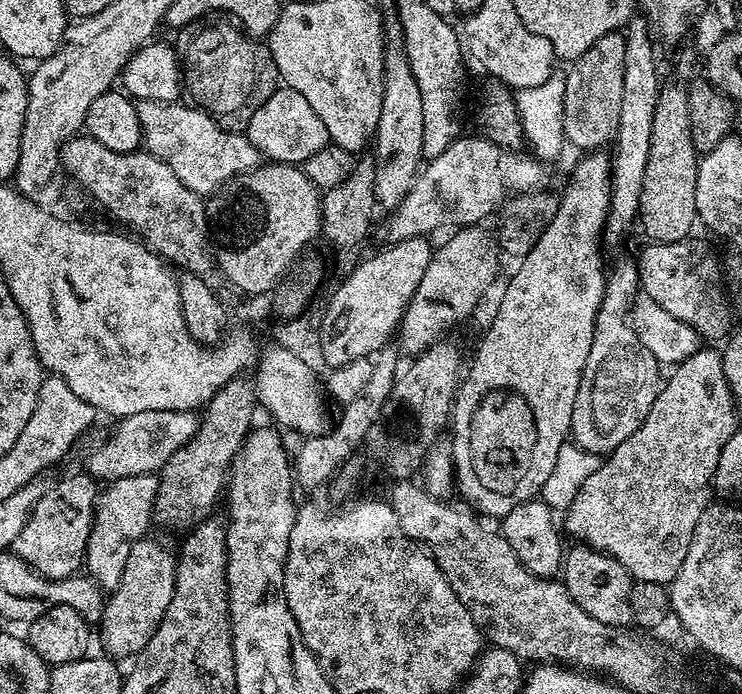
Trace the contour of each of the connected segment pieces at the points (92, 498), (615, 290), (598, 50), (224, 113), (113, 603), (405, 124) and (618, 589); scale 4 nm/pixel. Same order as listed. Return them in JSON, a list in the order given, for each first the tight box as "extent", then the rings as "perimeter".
[{"extent":[11,474,97,580],"perimeter":[[[87,474],[58,481],[56,488],[49,487],[43,498],[32,507],[32,513],[13,542],[11,551],[51,580],[77,575],[84,563],[97,495],[97,481]]]},{"extent":[571,260,662,457],"perimeter":[[[620,260],[616,265],[611,265],[610,275],[604,282],[604,297],[599,314],[596,315],[596,325],[594,326],[594,338],[590,342],[590,358],[586,358],[586,366],[582,370],[582,378],[578,382],[578,398],[574,398],[574,410],[572,411],[571,439],[582,450],[593,452],[595,456],[603,457],[612,452],[650,414],[650,406],[654,406],[654,398],[660,393],[662,387],[662,365],[660,361],[650,354],[640,344],[640,339],[630,327],[629,312],[630,302],[635,300],[641,291],[639,270],[637,261]]]},{"extent":[562,31,626,150],"perimeter":[[[623,31],[602,34],[586,54],[582,54],[577,60],[571,61],[569,72],[564,76],[566,94],[564,95],[564,109],[562,118],[564,119],[564,138],[569,145],[580,150],[600,150],[611,145],[616,138],[616,131],[619,128],[621,117],[622,88],[625,81],[626,67],[626,40]]]},{"extent":[175,18,280,129],"perimeter":[[[201,18],[179,29],[175,36],[183,91],[186,96],[188,92],[187,99],[195,107],[207,112],[220,127],[243,129],[254,110],[276,92],[280,75],[267,43],[249,36],[235,23],[224,18]]]},{"extent":[98,538,177,657],"perimeter":[[[145,538],[130,546],[126,570],[122,570],[118,586],[105,599],[104,612],[98,621],[103,651],[109,657],[135,657],[147,646],[150,638],[154,638],[154,630],[158,630],[166,614],[166,606],[170,606],[170,598],[174,598],[177,563],[177,553],[173,549],[171,552],[160,540]]]},{"extent":[374,7,422,210],"perimeter":[[[395,7],[383,9],[384,21],[384,93],[382,94],[381,113],[378,117],[374,137],[374,159],[376,162],[376,181],[374,194],[376,203],[384,210],[391,210],[406,198],[410,186],[422,167],[422,99],[418,82],[407,57],[404,45],[402,22]]]},{"extent":[562,542,634,628],"perimeter":[[[583,542],[572,547],[576,548],[569,547],[562,561],[562,583],[570,598],[574,598],[574,602],[578,602],[578,606],[582,606],[582,610],[586,610],[590,618],[598,618],[598,622],[612,624],[615,628],[631,625],[630,590],[634,581],[622,562],[588,547]]]}]

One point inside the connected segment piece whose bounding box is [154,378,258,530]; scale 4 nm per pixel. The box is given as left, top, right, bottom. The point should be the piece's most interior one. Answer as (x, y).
(193, 478)

